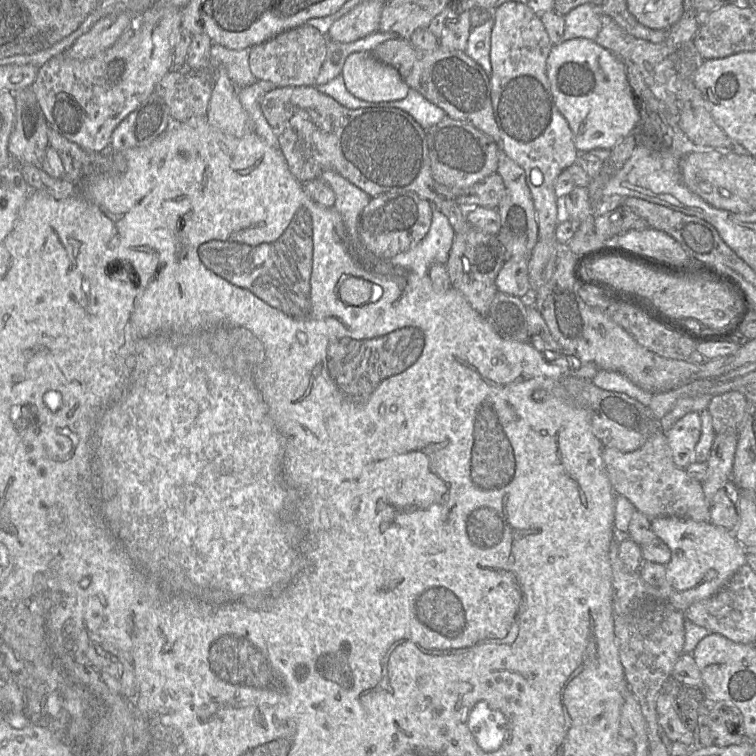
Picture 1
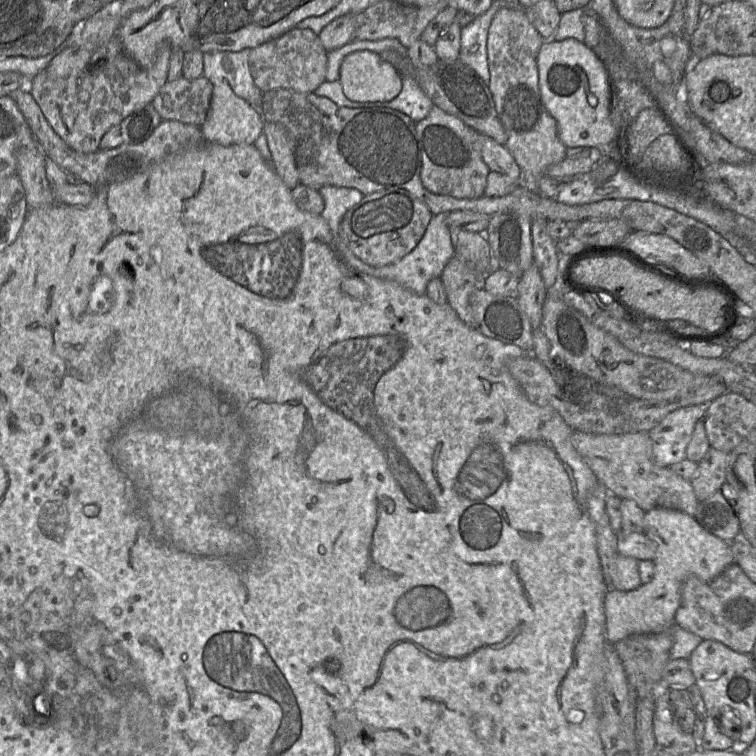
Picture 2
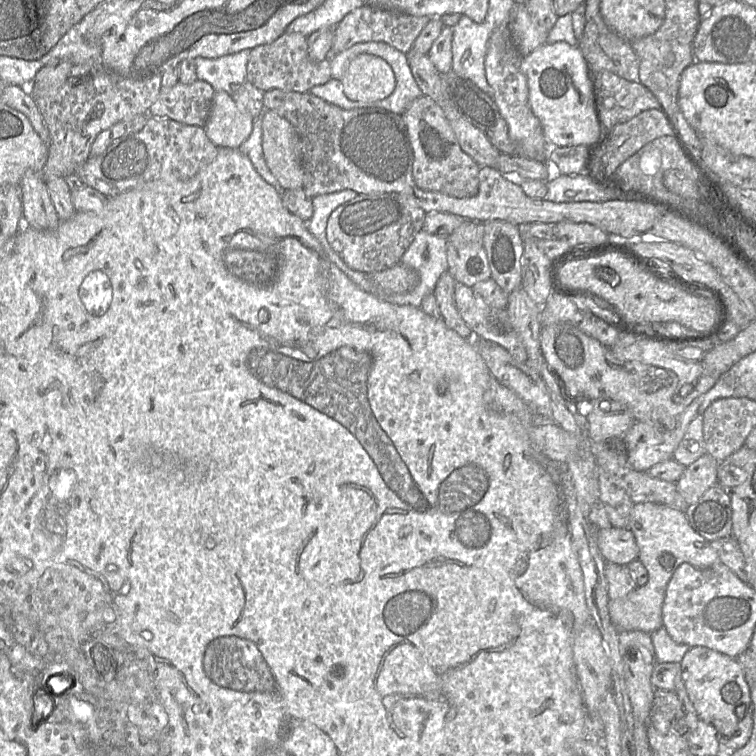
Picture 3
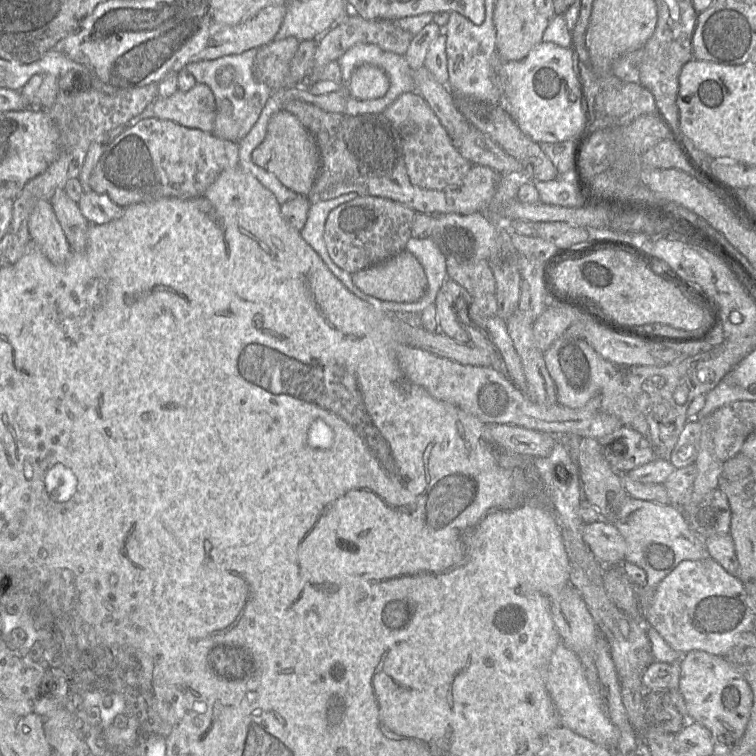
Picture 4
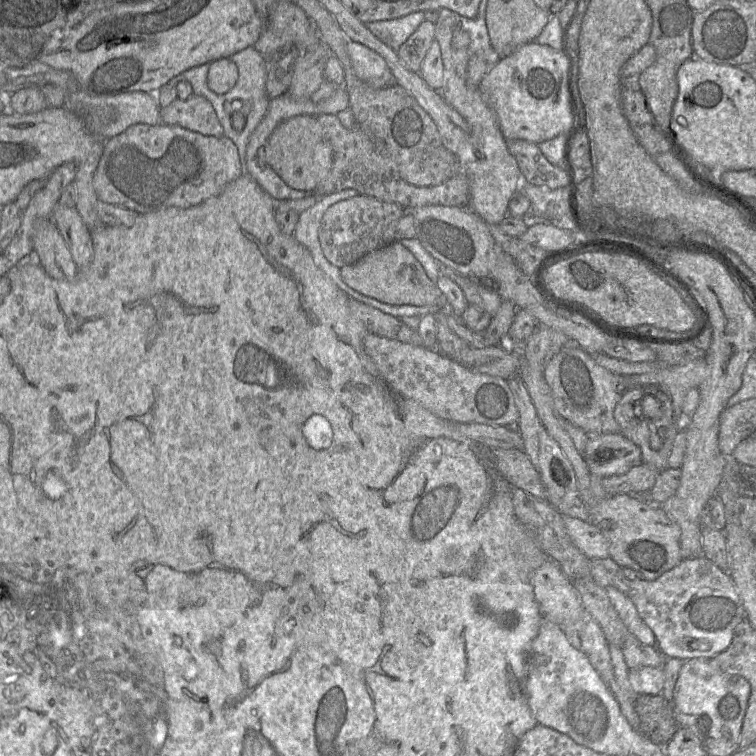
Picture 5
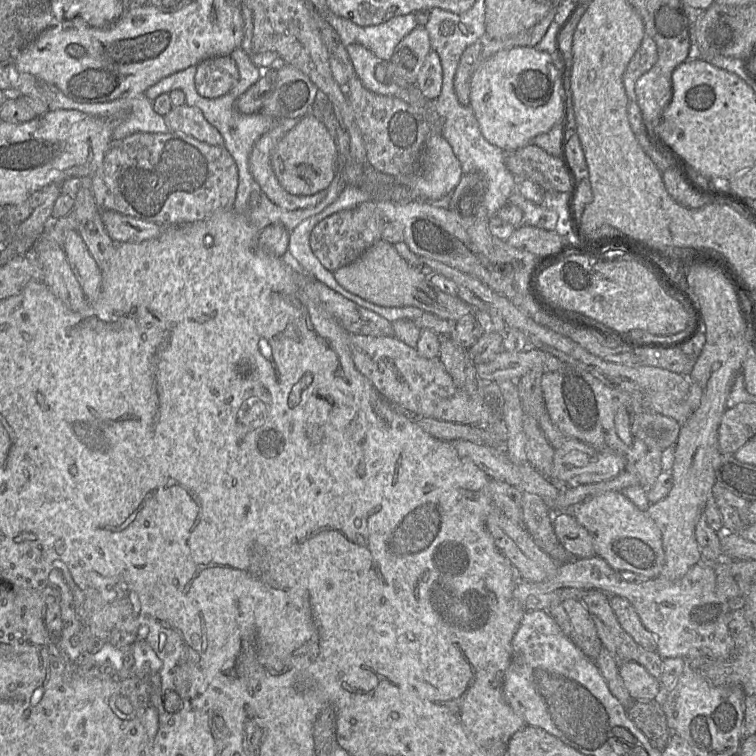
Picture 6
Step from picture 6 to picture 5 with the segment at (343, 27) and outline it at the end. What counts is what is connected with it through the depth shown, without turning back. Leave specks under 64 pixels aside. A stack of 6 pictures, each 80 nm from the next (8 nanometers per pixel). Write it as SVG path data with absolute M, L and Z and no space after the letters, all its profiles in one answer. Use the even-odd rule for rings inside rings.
M421 11L392 20L366 23L366 27L381 42L397 51L424 20L424 11Z

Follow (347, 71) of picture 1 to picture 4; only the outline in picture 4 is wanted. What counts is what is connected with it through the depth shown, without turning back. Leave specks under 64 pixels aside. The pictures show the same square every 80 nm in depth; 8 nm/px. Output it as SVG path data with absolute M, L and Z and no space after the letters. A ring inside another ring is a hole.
M365 64L352 73L345 86L351 98L373 100L385 96L389 90L390 82L383 70Z

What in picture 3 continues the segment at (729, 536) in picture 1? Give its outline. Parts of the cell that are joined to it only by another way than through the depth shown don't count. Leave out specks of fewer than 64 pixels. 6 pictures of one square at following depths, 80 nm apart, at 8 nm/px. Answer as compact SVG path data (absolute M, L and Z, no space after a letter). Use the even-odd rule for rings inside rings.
M656 503L634 504L628 525L639 548L638 559L648 571L648 581L621 599L609 600L608 611L618 631L642 631L651 634L663 626L662 607L668 583L683 563L705 569L719 562L712 542L697 534L683 511Z

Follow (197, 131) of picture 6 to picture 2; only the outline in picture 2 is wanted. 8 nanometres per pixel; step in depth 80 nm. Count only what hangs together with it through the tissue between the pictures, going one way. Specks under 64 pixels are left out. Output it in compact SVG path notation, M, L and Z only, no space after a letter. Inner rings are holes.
M205 76L167 81L152 101L163 120L201 126L208 114L213 83Z

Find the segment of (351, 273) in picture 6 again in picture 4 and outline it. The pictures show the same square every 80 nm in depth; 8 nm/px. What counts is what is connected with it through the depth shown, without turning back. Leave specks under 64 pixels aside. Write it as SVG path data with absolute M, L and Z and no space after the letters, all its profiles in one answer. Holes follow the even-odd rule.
M403 250L382 263L370 266L352 274L352 281L365 294L385 301L411 303L426 292L428 281L423 267L407 250Z

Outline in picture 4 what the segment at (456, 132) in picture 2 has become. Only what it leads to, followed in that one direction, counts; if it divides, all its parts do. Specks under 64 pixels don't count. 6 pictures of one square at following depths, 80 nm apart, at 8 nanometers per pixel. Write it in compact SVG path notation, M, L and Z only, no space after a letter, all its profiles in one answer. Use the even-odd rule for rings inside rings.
M418 92L403 93L382 113L401 139L407 174L413 185L444 190L461 184L473 165L460 154L438 117Z

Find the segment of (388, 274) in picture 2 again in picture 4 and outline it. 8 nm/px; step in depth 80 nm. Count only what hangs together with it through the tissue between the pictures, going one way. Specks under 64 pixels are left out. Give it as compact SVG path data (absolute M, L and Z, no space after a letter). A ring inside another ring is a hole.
M411 237L405 245L405 250L410 252L423 267L428 286L425 294L420 299L402 304L418 304L429 294L432 295L432 298L436 298L439 289L447 278L446 257L431 237Z

